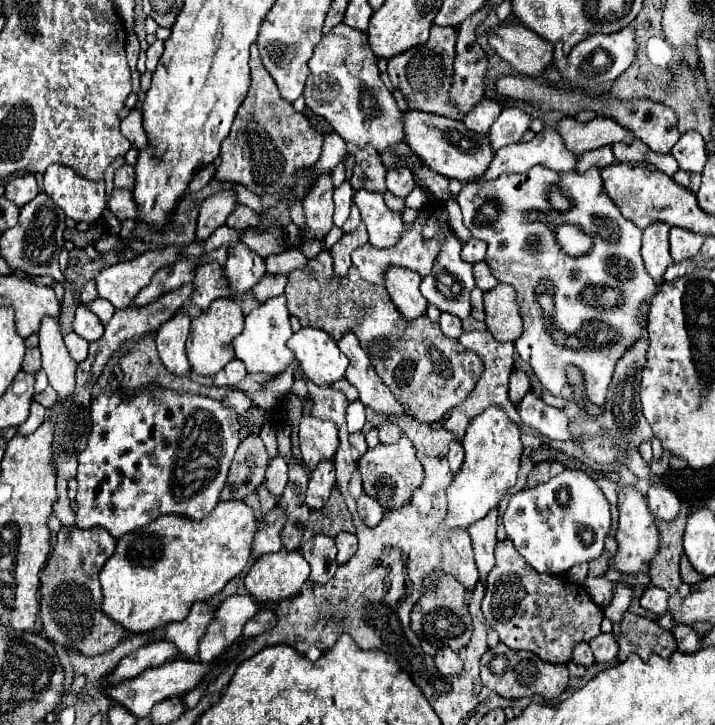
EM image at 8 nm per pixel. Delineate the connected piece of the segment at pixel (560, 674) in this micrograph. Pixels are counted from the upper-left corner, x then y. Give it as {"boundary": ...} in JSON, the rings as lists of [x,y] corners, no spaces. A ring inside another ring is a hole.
{"boundary":[[[498,643],[494,649],[488,649],[480,659],[480,679],[484,687],[490,691],[506,697],[506,699],[518,699],[518,697],[530,697],[530,695],[542,695],[546,699],[556,699],[568,685],[568,671],[564,665],[552,665],[542,661],[536,653],[530,651],[512,651],[504,643]],[[498,659],[504,663],[502,675],[494,673],[490,669],[490,663]]]}

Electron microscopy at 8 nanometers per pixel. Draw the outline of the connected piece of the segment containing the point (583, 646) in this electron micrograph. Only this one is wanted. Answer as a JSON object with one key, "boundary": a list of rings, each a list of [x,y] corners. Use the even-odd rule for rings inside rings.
{"boundary":[[[578,643],[578,645],[574,647],[572,661],[574,661],[574,663],[580,663],[580,665],[584,665],[584,667],[594,665],[594,655],[592,655],[588,643]]]}

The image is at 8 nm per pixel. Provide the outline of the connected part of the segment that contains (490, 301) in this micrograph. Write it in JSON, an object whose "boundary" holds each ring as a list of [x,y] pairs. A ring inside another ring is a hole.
{"boundary":[[[498,285],[492,291],[484,293],[484,311],[488,331],[496,341],[514,343],[522,335],[522,315],[512,287]]]}

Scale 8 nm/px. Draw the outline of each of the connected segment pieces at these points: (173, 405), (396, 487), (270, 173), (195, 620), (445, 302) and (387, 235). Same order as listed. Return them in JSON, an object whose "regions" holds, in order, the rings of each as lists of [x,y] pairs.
{"regions":[[[[156,383],[142,389],[120,393],[118,387],[106,387],[92,399],[92,429],[86,449],[78,457],[78,529],[106,529],[114,539],[128,531],[136,531],[156,519],[158,515],[186,515],[190,519],[204,519],[214,511],[224,489],[228,469],[232,465],[236,447],[240,445],[238,415],[226,409],[218,399],[200,397],[192,393],[178,393]]],[[[402,437],[394,445],[378,445],[374,449],[368,449],[360,459],[358,459],[358,469],[362,473],[362,483],[364,483],[364,493],[374,497],[384,509],[396,509],[410,501],[412,491],[420,487],[424,479],[422,465],[414,453],[412,443]]],[[[252,45],[250,69],[252,85],[246,101],[238,109],[232,131],[222,145],[222,163],[216,169],[214,179],[240,183],[256,195],[274,195],[286,187],[286,183],[298,169],[308,169],[316,165],[322,151],[322,135],[312,129],[302,113],[294,111],[292,103],[280,97],[276,83],[270,79],[270,73],[260,61],[256,45]]],[[[196,603],[184,621],[168,623],[168,627],[162,627],[162,641],[172,643],[178,655],[194,659],[198,653],[198,641],[204,635],[208,623],[212,621],[214,611],[216,611],[214,605]]],[[[452,233],[452,235],[444,241],[444,247],[442,247],[440,255],[436,257],[434,267],[432,267],[432,273],[422,279],[420,291],[422,291],[422,295],[426,297],[426,301],[432,303],[432,305],[436,305],[440,311],[446,311],[446,313],[450,313],[450,315],[456,315],[458,319],[468,319],[470,313],[472,313],[470,293],[472,293],[472,289],[476,287],[476,281],[474,281],[474,275],[472,275],[472,265],[470,265],[470,263],[464,263],[464,261],[460,259],[460,251],[462,251],[462,243],[460,243],[460,239]]],[[[358,189],[354,193],[354,203],[360,209],[362,223],[368,227],[370,245],[384,249],[396,245],[402,233],[402,215],[386,207],[382,195]]]]}

